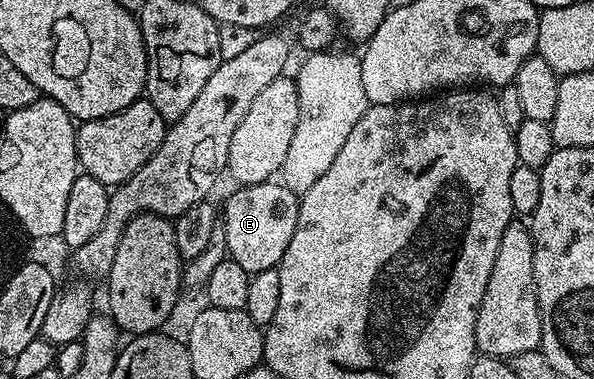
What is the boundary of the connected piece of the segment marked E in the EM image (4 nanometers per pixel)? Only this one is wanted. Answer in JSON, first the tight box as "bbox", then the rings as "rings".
{"bbox":[223,181,299,277],"rings":[[[280,181],[256,183],[250,187],[241,185],[236,190],[226,201],[225,211],[223,207],[228,258],[236,261],[250,277],[260,271],[274,270],[283,253],[287,253],[287,245],[291,245],[291,233],[295,233],[299,217],[298,192],[287,189]]]}

